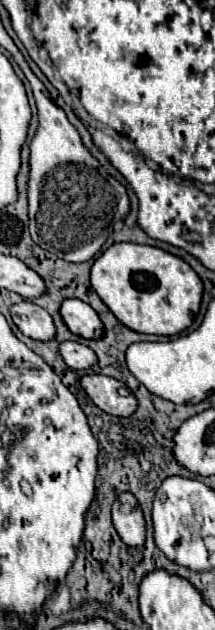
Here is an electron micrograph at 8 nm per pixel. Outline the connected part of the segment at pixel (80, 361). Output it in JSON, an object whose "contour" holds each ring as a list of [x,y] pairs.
{"contour":[[[62,342],[60,354],[62,354],[64,362],[74,370],[88,370],[98,364],[96,352],[90,346],[80,344],[80,342]]]}

